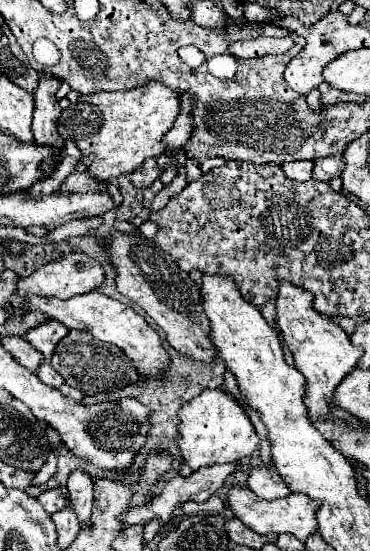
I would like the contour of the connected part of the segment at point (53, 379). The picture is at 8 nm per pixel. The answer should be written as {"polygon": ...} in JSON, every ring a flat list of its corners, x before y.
{"polygon":[[43,360,43,362,39,364,39,368,35,370,35,374,37,374,47,386,51,386,51,388,59,388,59,386,63,384,63,378,53,370,53,366,51,366,49,360]]}

